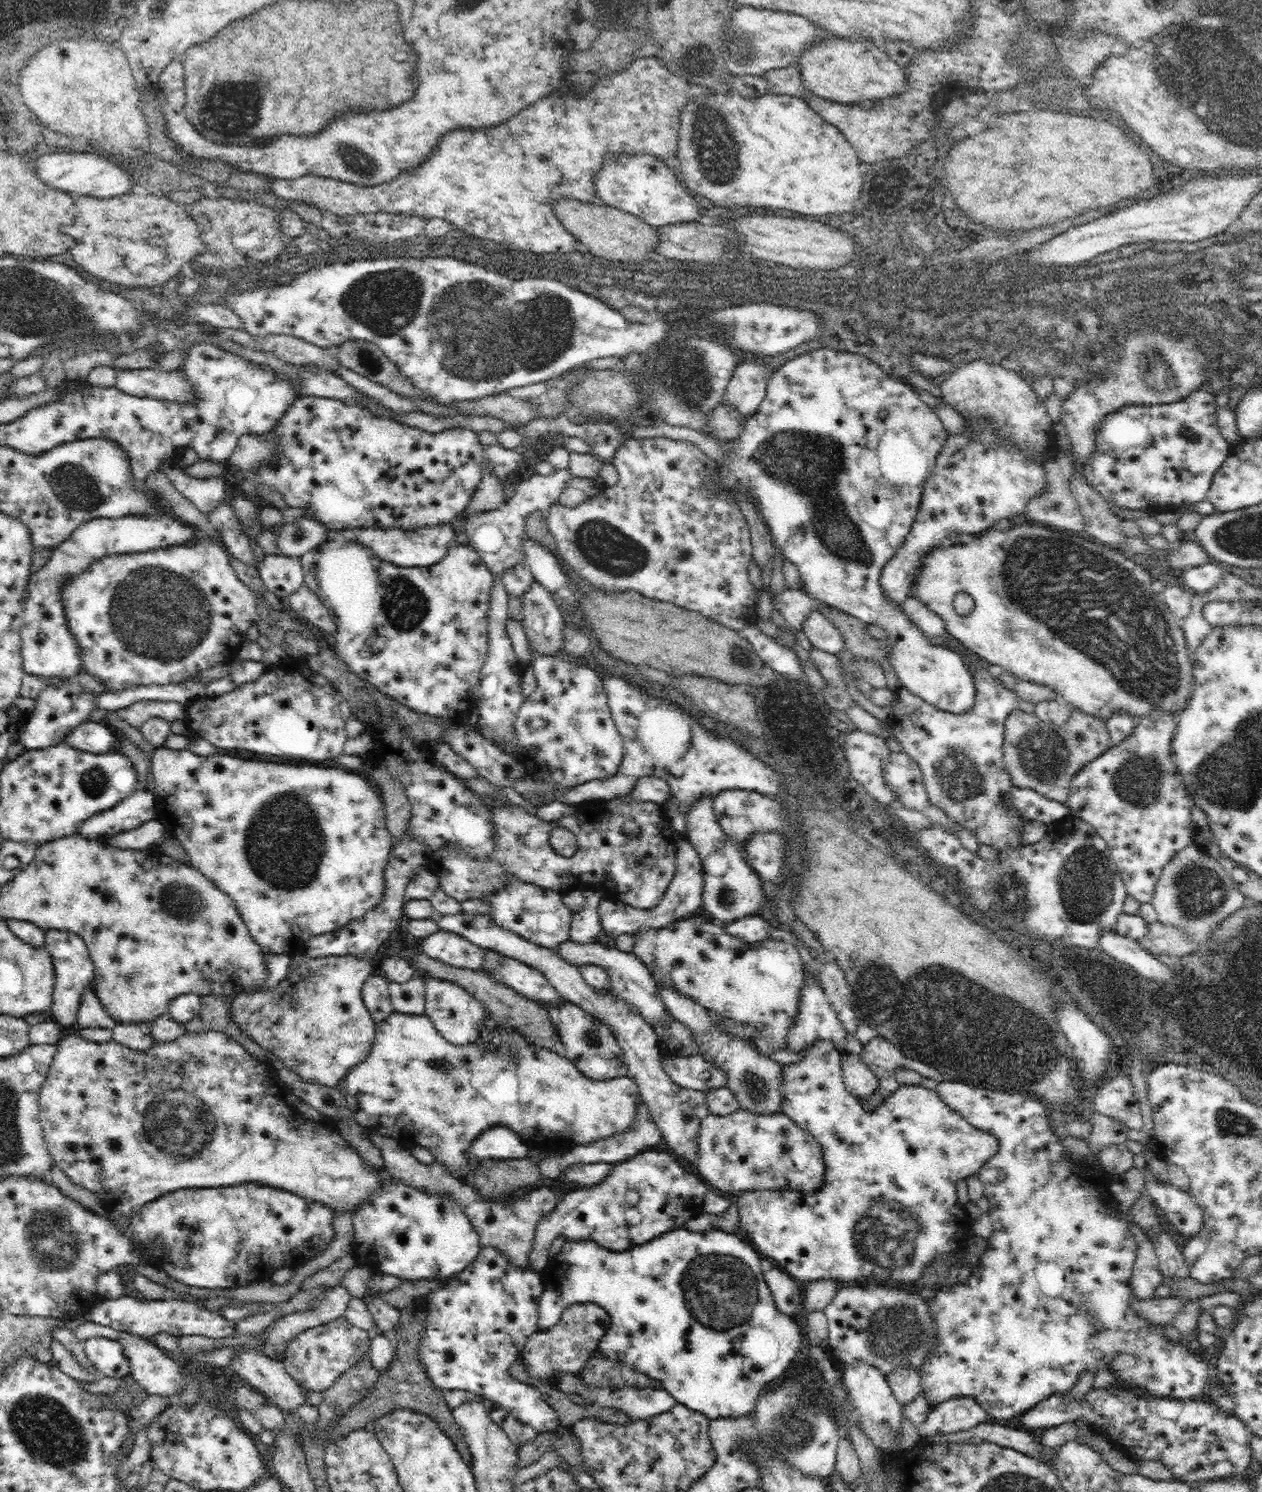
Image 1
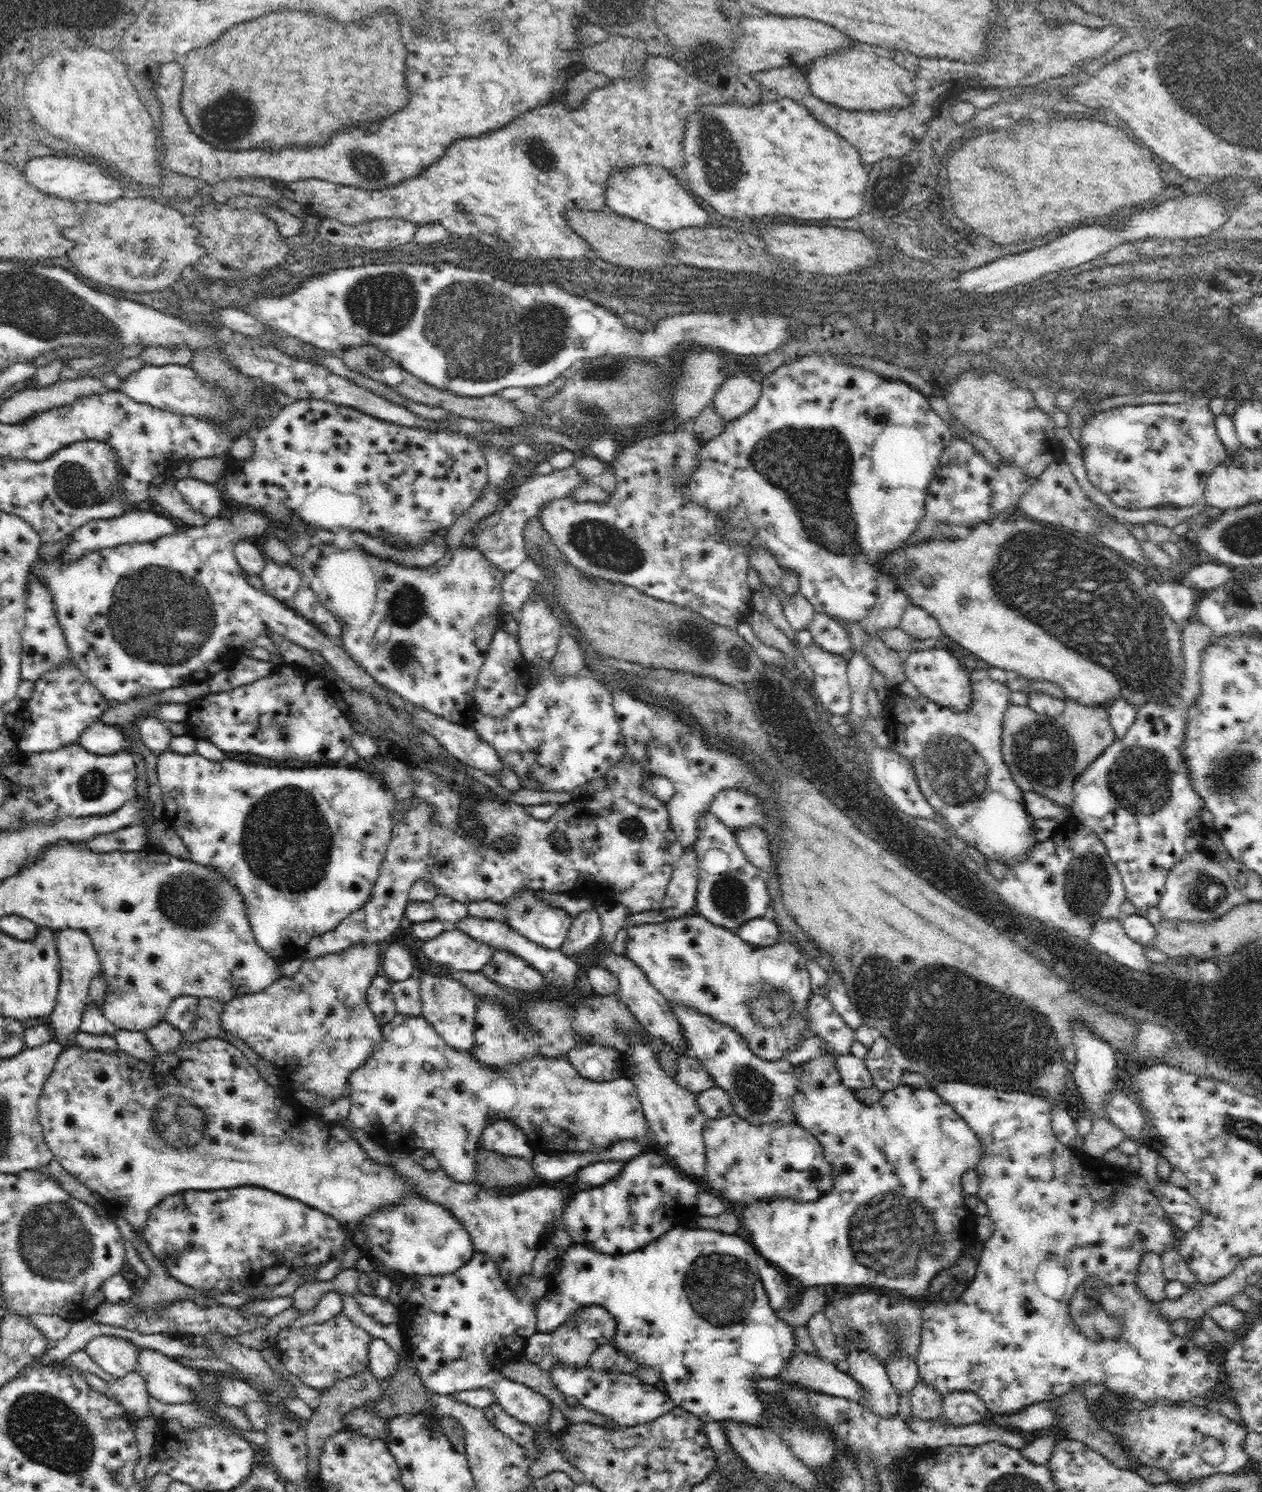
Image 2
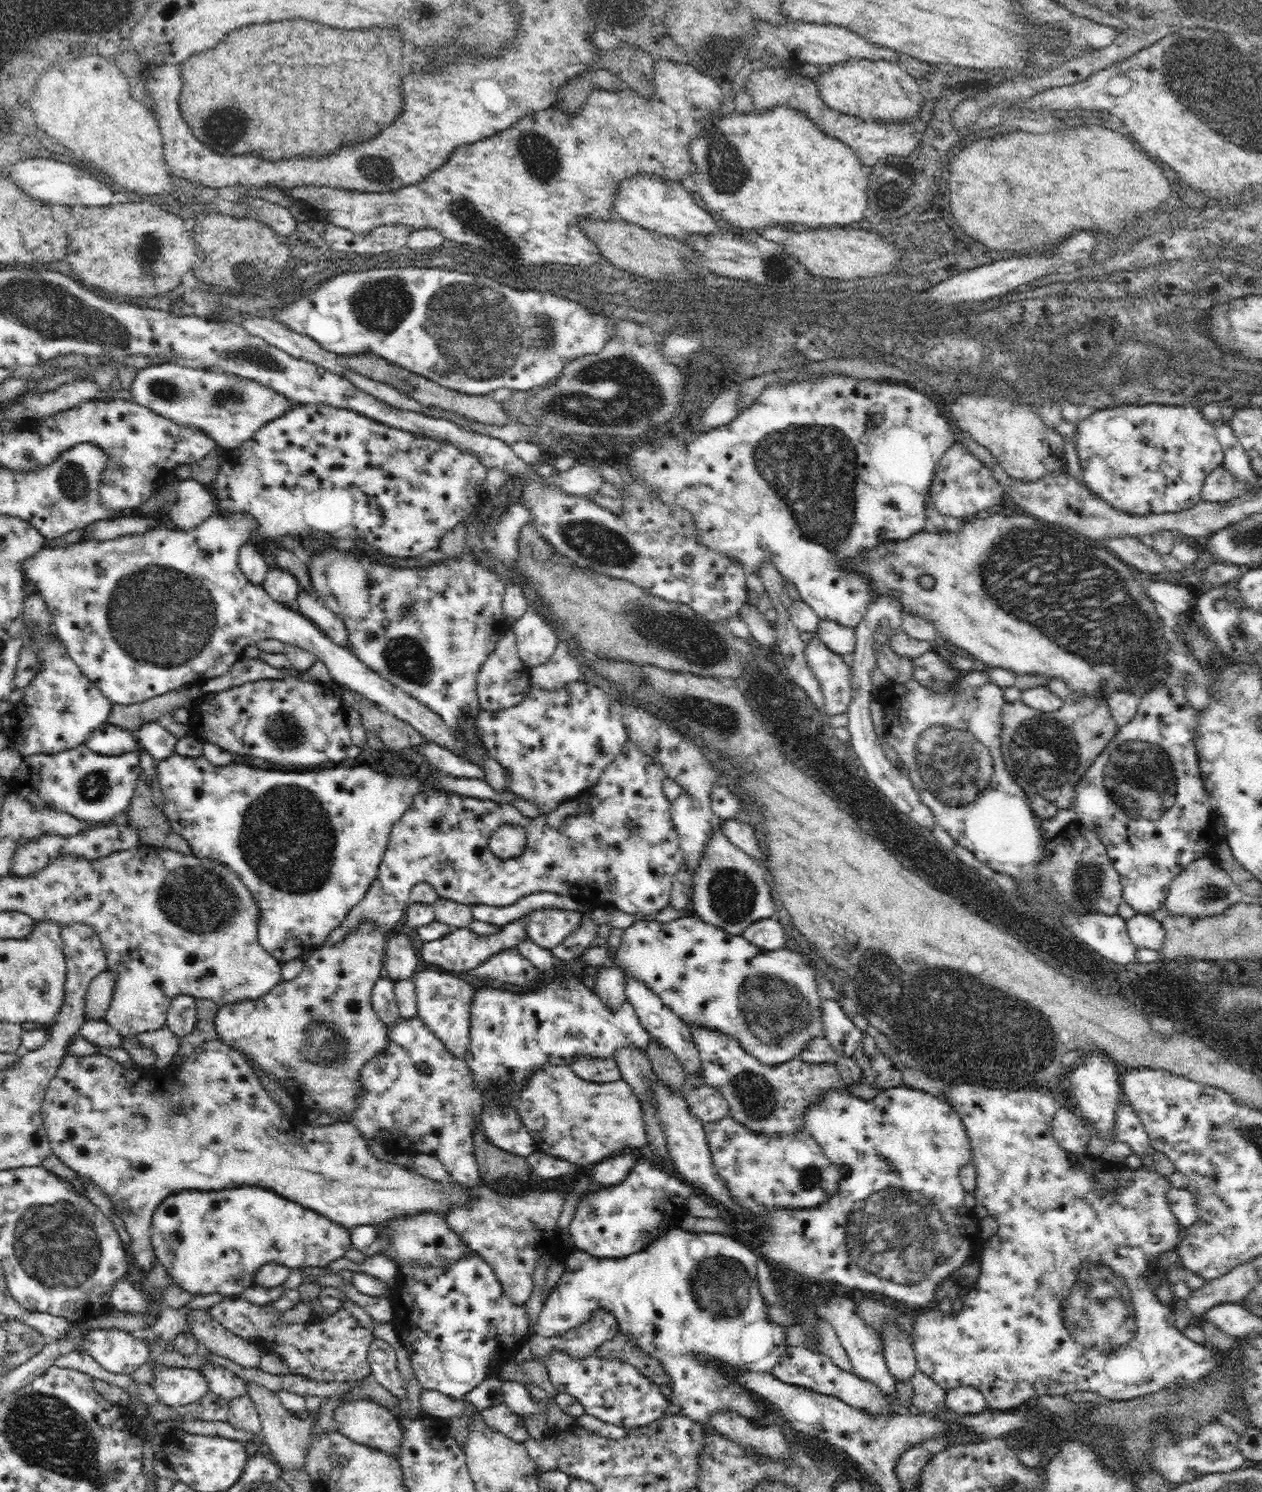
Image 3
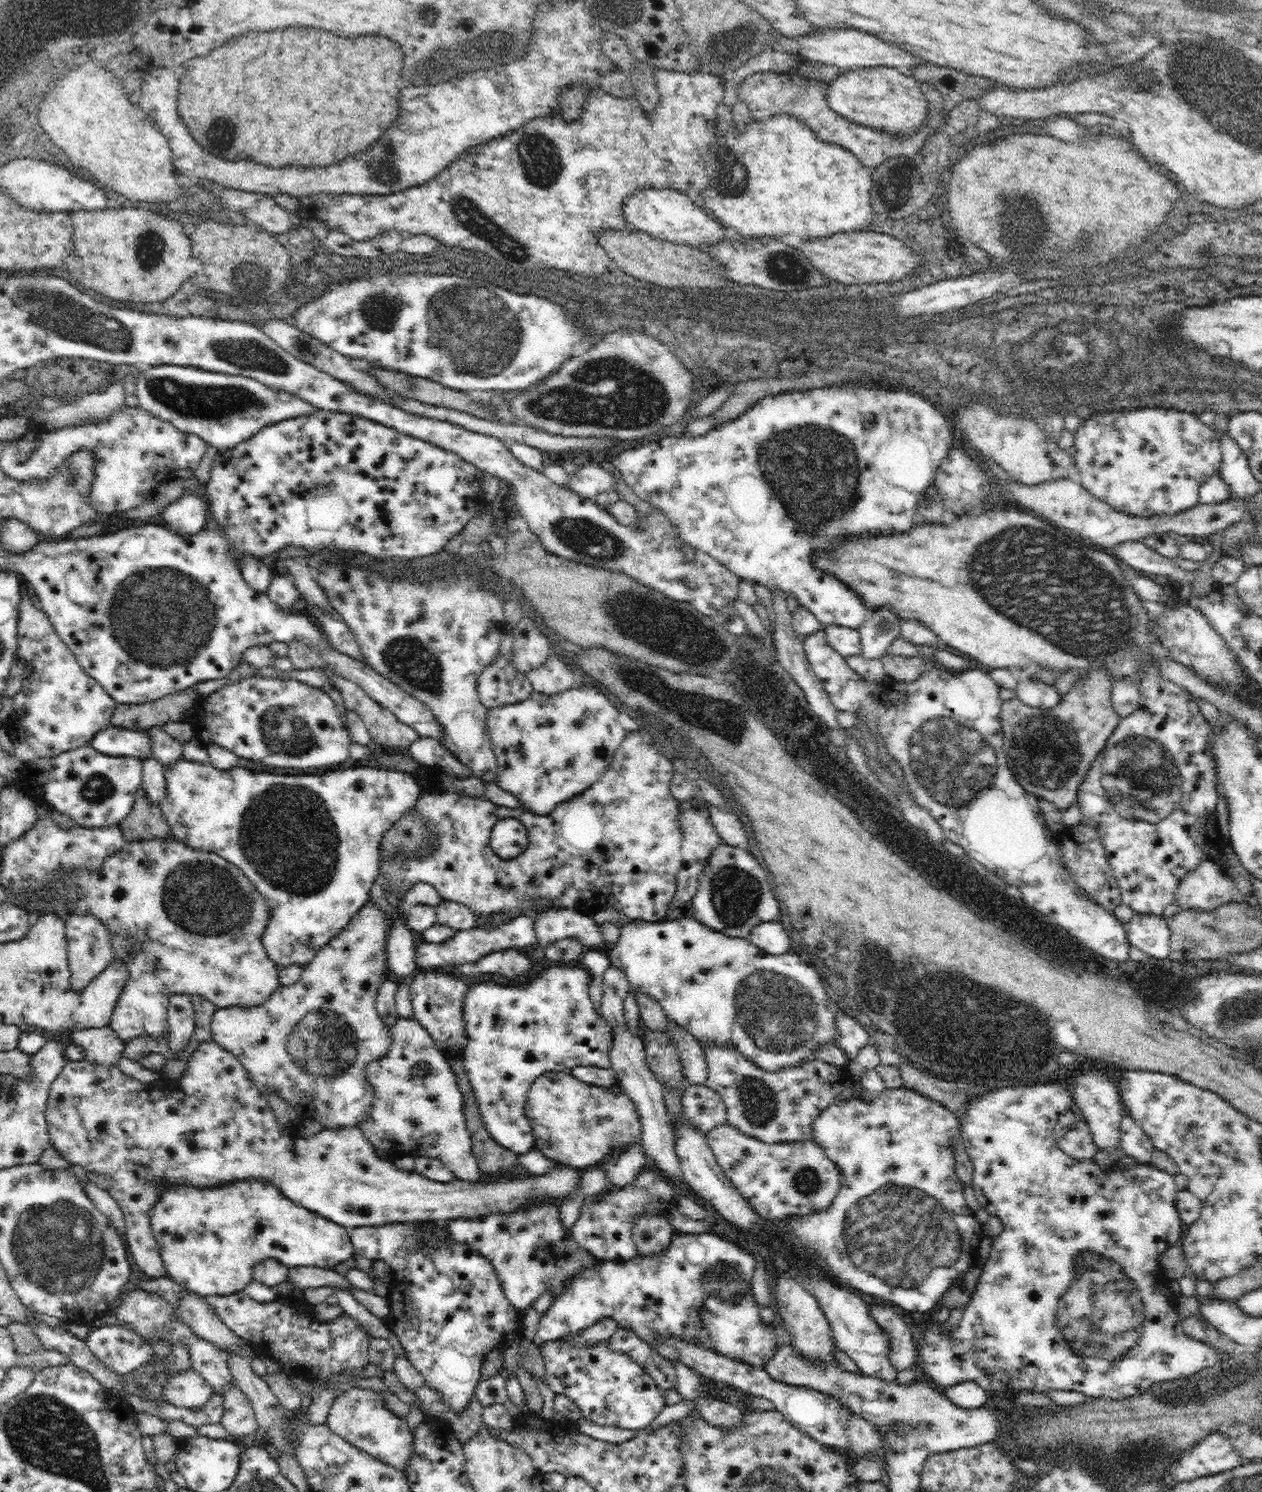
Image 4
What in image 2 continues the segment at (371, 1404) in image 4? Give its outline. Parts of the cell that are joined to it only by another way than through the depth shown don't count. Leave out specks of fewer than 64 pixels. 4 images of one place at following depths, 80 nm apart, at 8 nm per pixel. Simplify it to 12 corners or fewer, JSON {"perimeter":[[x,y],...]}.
{"perimeter":[[371,1408],[350,1410],[343,1430],[387,1439],[387,1419]]}

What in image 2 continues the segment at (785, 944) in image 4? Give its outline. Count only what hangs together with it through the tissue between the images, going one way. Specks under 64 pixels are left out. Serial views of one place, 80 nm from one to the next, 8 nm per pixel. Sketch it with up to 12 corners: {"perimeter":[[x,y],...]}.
{"perimeter":[[769,906],[735,931],[746,943],[772,946],[784,939]]}

